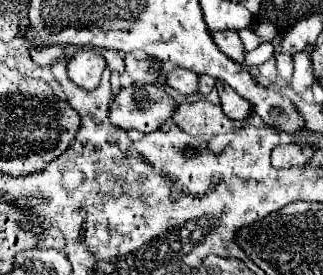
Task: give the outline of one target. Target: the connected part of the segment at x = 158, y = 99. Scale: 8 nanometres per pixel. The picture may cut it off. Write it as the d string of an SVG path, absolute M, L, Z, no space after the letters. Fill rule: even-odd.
M142 84L122 88L110 104L110 122L122 130L138 130L142 134L158 132L172 118L176 102L166 96L158 84Z

